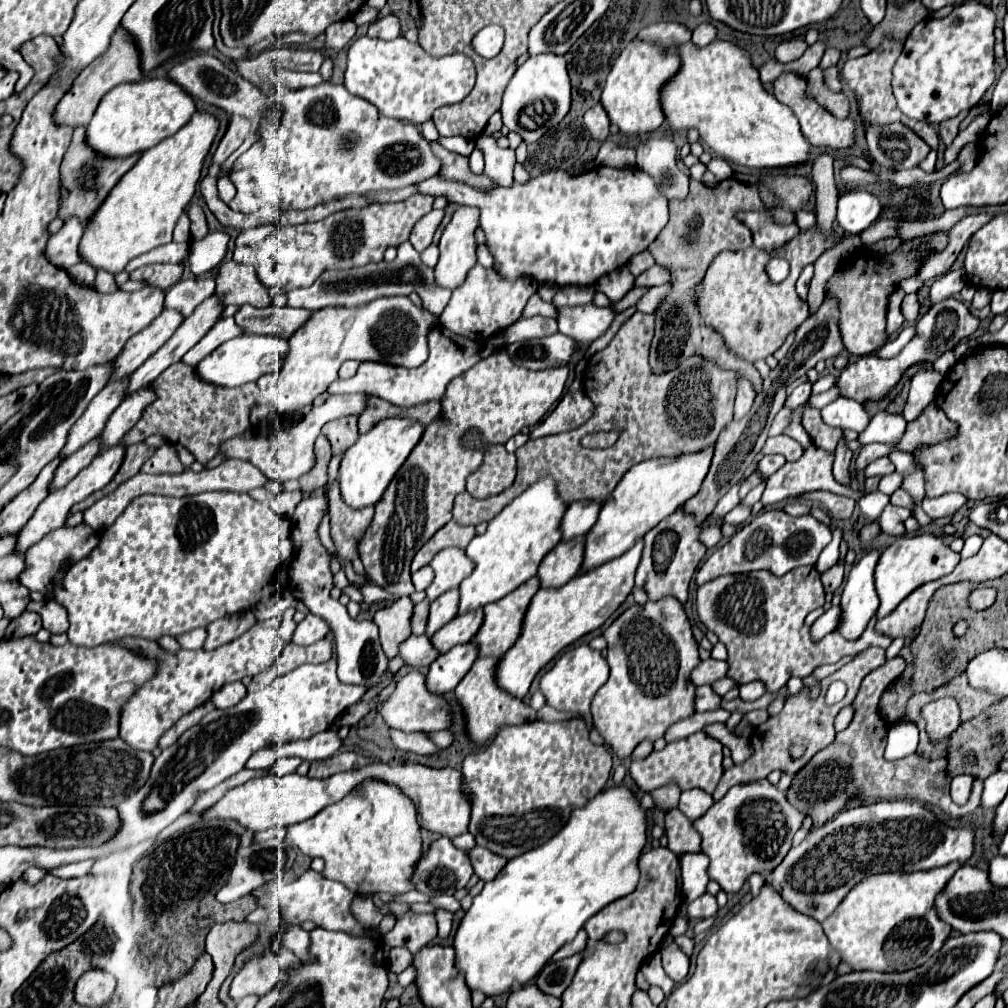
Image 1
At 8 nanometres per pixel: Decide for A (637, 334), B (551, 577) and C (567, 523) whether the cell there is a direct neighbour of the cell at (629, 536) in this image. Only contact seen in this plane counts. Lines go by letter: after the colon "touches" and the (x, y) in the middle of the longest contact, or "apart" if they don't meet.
A: touches (650, 459)
B: touches (583, 553)
C: touches (595, 520)

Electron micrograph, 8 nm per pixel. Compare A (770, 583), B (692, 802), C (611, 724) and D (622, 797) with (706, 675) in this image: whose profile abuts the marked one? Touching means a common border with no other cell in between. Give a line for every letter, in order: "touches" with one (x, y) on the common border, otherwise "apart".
A: touches (728, 667)
B: apart
C: touches (691, 672)
D: apart

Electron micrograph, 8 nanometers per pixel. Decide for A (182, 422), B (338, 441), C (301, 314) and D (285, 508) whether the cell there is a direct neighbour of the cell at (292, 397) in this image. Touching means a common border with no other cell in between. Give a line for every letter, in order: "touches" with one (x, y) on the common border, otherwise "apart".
A: touches (249, 412)
B: apart
C: touches (302, 324)
D: apart

